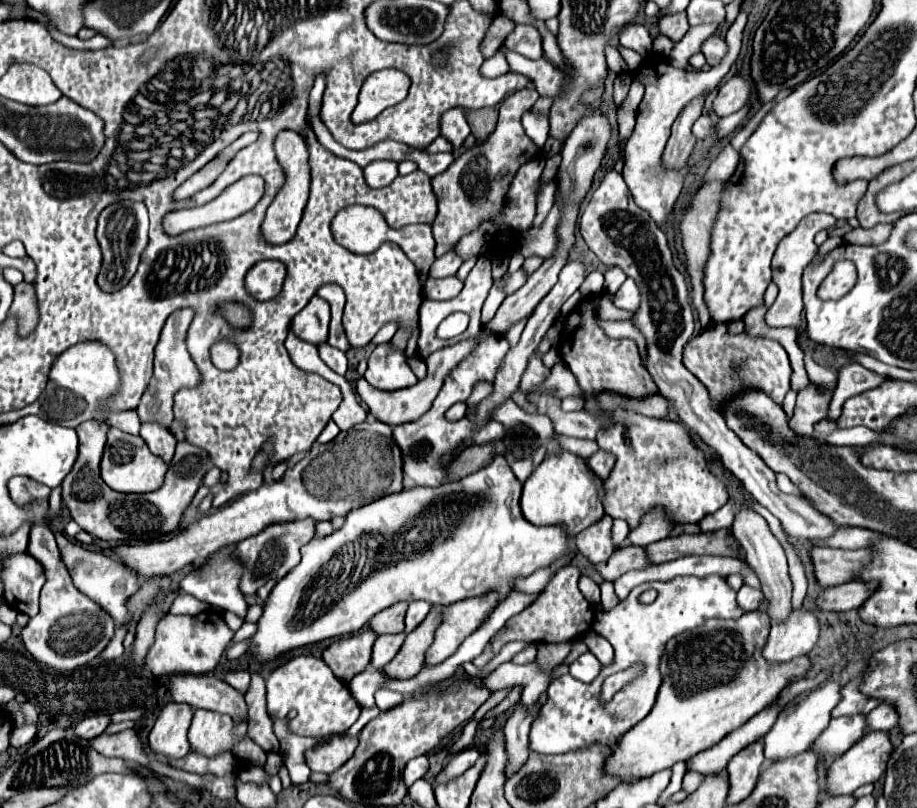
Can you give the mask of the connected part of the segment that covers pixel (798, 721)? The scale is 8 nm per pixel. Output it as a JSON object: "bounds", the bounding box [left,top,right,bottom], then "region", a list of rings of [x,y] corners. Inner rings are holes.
{"bounds":[763,678,843,764],"region":[[[829,678],[821,686],[817,686],[813,692],[809,692],[805,700],[799,700],[791,706],[783,708],[779,712],[777,722],[773,724],[773,728],[763,738],[767,764],[781,760],[781,758],[795,756],[795,754],[811,748],[811,742],[815,740],[815,736],[819,736],[819,732],[823,732],[823,728],[827,728],[827,722],[831,720],[831,710],[839,704],[841,698],[843,698],[841,696],[841,684],[837,680]]]}

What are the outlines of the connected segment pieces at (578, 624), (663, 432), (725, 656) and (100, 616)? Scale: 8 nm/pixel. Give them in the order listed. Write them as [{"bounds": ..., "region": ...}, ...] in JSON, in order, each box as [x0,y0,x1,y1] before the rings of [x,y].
[{"bounds":[475,564,593,668],"region":[[[567,564],[563,568],[559,568],[553,578],[549,580],[549,584],[545,586],[545,590],[537,596],[537,600],[533,604],[529,604],[527,610],[515,614],[513,618],[507,620],[507,624],[499,630],[499,634],[489,642],[489,646],[485,648],[485,652],[475,658],[475,666],[477,668],[485,668],[487,662],[499,654],[499,650],[511,642],[511,640],[525,640],[525,642],[565,642],[571,638],[579,638],[581,634],[585,634],[591,628],[593,622],[593,606],[583,598],[583,594],[577,588],[577,580],[581,576],[581,570],[573,564]]]},{"bounds":[597,410,729,528],"region":[[[625,410],[611,412],[611,418],[613,424],[609,424],[597,438],[599,448],[617,456],[609,478],[605,480],[605,488],[609,490],[605,496],[605,512],[611,518],[623,518],[635,528],[651,506],[661,504],[675,522],[687,524],[699,522],[727,504],[729,496],[725,486],[707,470],[701,450],[695,448],[683,424]]]},{"bounds":[607,610,811,780],"region":[[[753,610],[745,612],[737,620],[705,620],[703,626],[671,638],[661,656],[663,684],[659,688],[655,706],[621,738],[621,742],[615,744],[613,754],[607,758],[607,772],[621,776],[621,780],[633,780],[641,776],[651,776],[655,770],[671,768],[675,762],[689,760],[701,750],[715,746],[723,736],[745,724],[751,716],[755,716],[769,704],[773,704],[787,684],[805,678],[811,668],[811,658],[797,656],[795,660],[783,664],[771,664],[763,658],[767,636],[767,612]]]},{"bounds":[21,524,115,670],"region":[[[37,524],[31,528],[27,552],[31,552],[31,556],[43,564],[47,582],[41,590],[41,612],[21,630],[23,644],[31,656],[35,656],[35,660],[55,670],[75,670],[77,666],[93,660],[103,652],[107,642],[113,638],[115,622],[95,602],[87,600],[87,596],[75,588],[55,544],[55,536],[47,526]]]}]

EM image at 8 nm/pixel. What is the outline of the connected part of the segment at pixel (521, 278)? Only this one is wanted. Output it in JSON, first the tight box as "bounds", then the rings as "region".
{"bounds":[507,268,527,294],"region":[[[521,268],[521,270],[513,272],[513,274],[509,274],[507,278],[509,278],[509,280],[507,280],[507,294],[513,294],[515,290],[519,290],[519,288],[525,284],[527,274],[525,274],[525,270]]]}

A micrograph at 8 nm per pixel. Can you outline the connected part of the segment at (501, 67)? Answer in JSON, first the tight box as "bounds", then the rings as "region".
{"bounds":[481,50,509,78],"region":[[[497,50],[491,58],[487,58],[481,66],[481,74],[487,76],[487,78],[495,78],[495,76],[501,76],[509,70],[507,66],[507,60],[505,60],[505,54],[501,50]]]}

